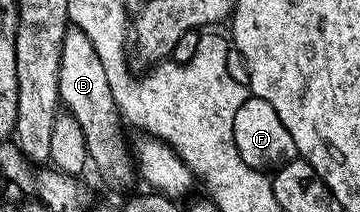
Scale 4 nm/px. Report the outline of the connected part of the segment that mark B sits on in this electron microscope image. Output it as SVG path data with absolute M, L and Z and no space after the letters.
M77 26L65 30L62 41L59 71L59 100L74 117L84 132L88 158L95 165L104 183L113 189L127 189L136 182L135 161L123 137L123 118L118 111L111 87L108 86L107 71L99 60L87 35Z

